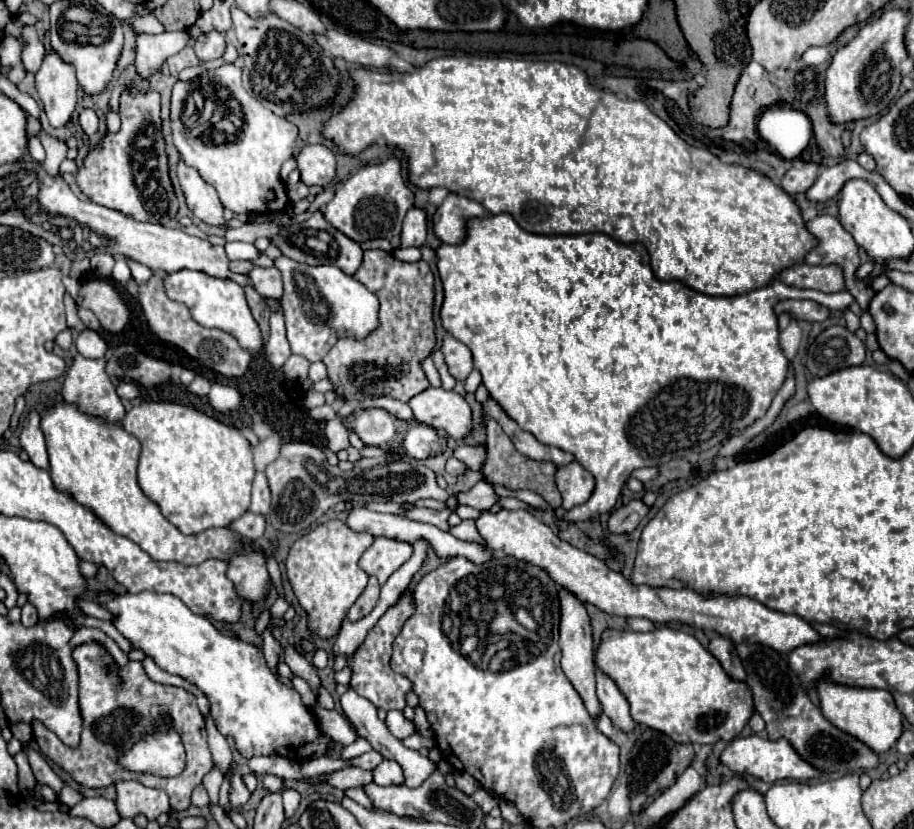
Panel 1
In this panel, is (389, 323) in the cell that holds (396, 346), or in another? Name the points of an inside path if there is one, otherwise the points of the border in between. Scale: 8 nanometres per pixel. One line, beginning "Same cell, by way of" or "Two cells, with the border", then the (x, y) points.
Same cell, by way of (393, 346)

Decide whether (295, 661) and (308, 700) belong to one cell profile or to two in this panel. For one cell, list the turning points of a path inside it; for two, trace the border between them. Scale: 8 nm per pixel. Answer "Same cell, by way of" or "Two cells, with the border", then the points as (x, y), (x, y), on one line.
Two cells, with the border (294, 675), (297, 675), (298, 677), (304, 679), (304, 681), (306, 681), (306, 683), (308, 683), (308, 685), (311, 686), (314, 695), (317, 696)

